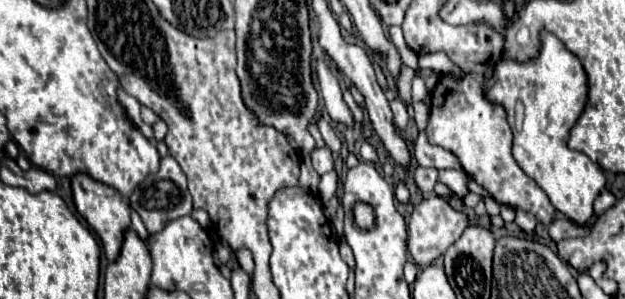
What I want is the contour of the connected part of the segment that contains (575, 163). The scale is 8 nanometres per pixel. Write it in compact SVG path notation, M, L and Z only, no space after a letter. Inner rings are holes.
M543 33L541 55L535 61L499 61L495 75L483 79L483 91L487 91L485 97L491 103L503 105L507 111L507 119L515 135L513 157L517 165L549 195L553 207L561 215L573 219L573 223L589 223L593 217L593 201L605 189L605 175L601 167L593 163L585 153L577 153L567 147L569 129L575 125L587 101L587 75L581 61L569 53L555 35ZM517 101L525 105L521 129L515 127Z

